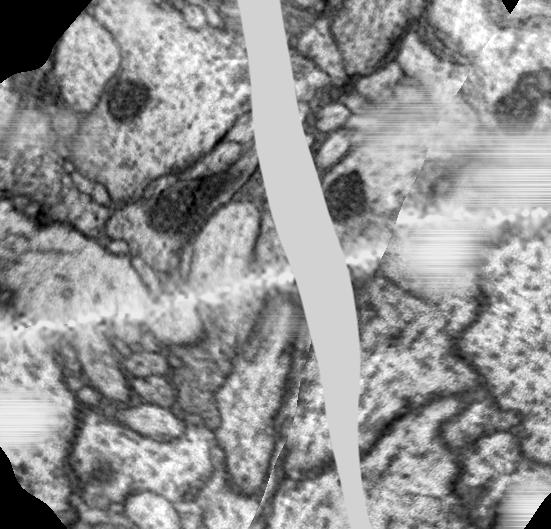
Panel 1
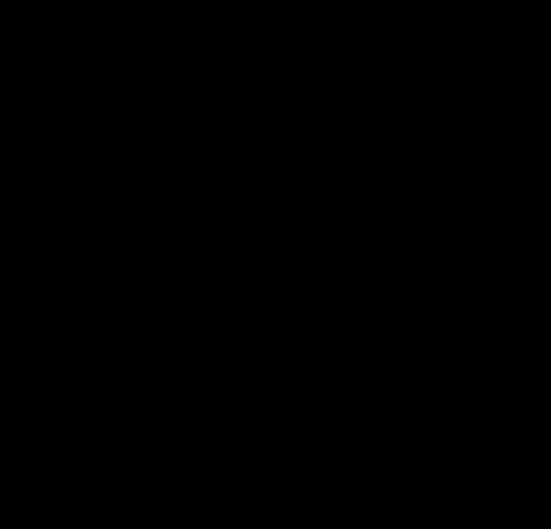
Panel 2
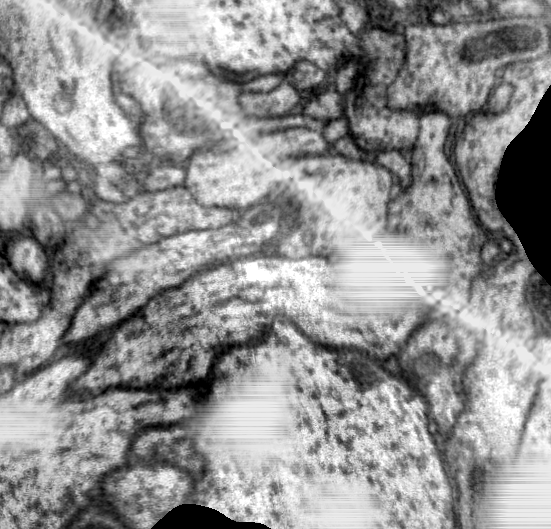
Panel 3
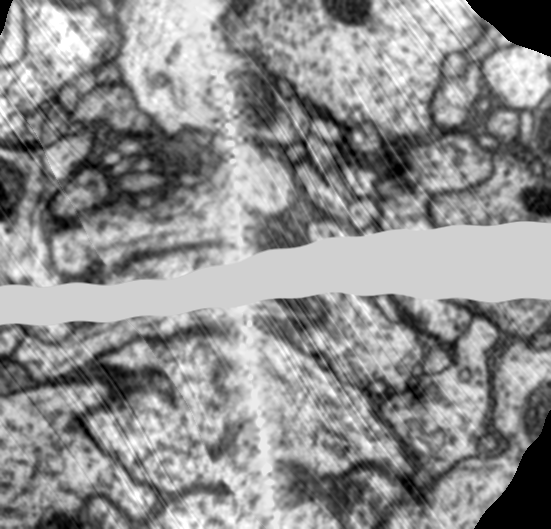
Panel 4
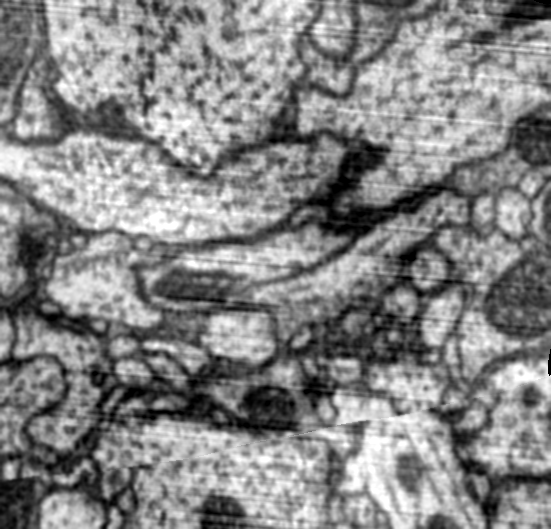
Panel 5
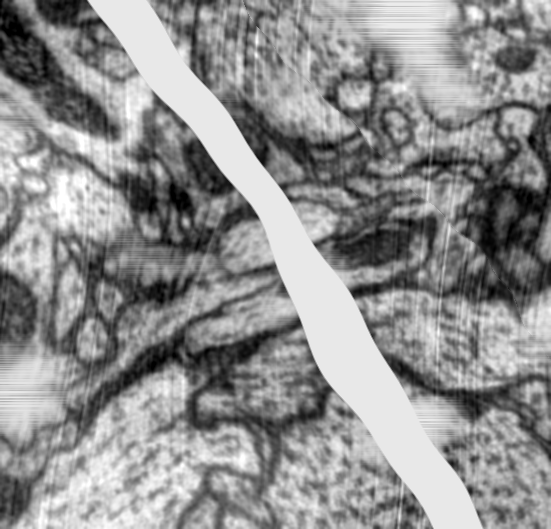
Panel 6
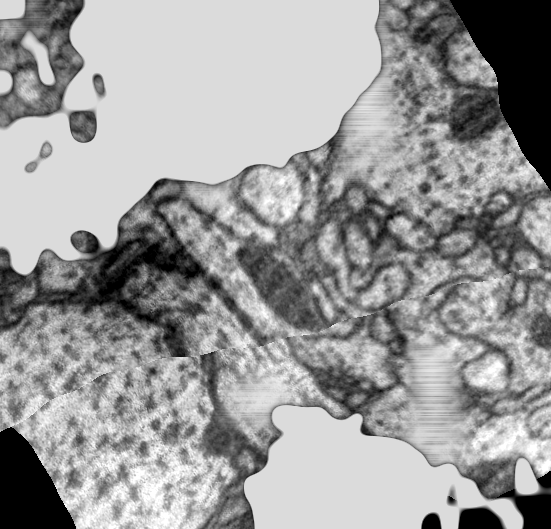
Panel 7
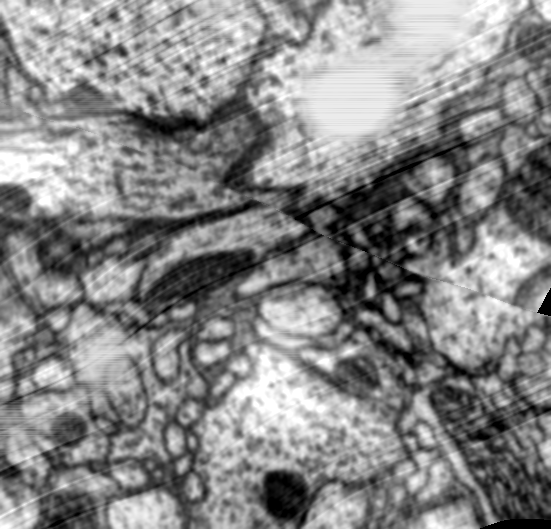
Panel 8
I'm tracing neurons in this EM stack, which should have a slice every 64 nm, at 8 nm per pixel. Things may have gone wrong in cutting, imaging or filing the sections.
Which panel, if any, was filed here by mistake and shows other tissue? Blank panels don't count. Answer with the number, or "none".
none

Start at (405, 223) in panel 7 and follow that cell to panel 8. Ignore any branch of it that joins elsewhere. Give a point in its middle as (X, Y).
(186, 414)

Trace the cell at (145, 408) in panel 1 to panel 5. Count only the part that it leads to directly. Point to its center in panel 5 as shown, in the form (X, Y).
(428, 269)

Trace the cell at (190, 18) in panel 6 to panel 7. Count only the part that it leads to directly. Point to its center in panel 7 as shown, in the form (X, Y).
(397, 19)

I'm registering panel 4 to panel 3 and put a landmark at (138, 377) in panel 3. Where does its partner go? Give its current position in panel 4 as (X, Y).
(111, 447)

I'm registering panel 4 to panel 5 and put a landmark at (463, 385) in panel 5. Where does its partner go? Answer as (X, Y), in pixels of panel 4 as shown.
(55, 102)

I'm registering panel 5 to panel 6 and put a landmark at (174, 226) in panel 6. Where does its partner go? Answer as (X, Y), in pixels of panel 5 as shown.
(321, 364)

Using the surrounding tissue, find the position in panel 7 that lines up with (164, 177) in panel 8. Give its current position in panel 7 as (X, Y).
(261, 371)

